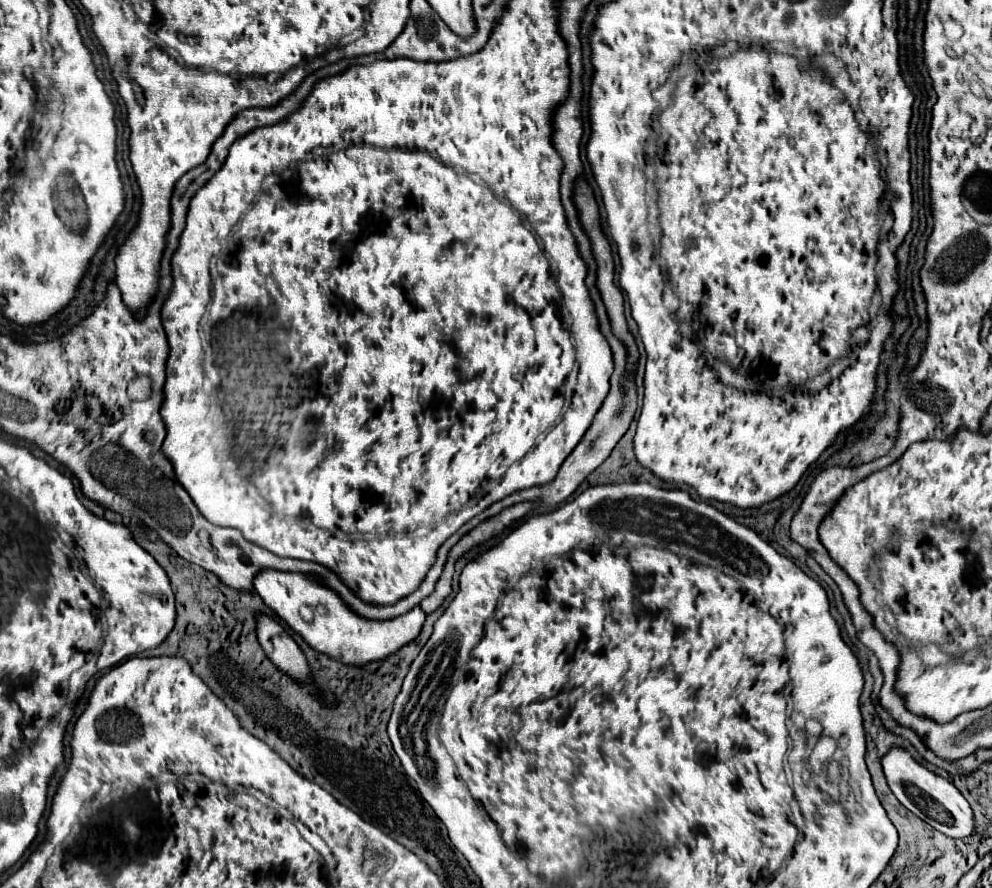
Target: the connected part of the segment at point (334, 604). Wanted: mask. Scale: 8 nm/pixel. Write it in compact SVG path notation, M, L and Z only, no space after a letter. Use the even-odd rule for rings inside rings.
M261 571L255 577L255 591L263 599L263 603L273 609L281 621L285 621L297 635L303 637L303 641L313 647L315 651L329 655L335 661L343 661L343 665L363 667L371 661L383 661L387 655L393 655L399 651L399 647L407 645L411 639L415 639L423 627L425 615L421 607L411 609L403 617L387 619L387 621L369 621L359 615L355 615L337 593L315 581L315 577L299 575L299 573L285 573L285 571ZM307 605L313 609L313 619L305 621L301 617L301 607Z

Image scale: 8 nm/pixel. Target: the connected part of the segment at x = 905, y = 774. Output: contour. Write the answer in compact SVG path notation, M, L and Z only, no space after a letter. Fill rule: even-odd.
M895 747L891 749L885 757L883 757L883 771L889 783L889 789L893 791L893 795L901 801L901 805L905 805L911 813L915 813L919 819L923 819L925 823L929 823L933 829L941 831L947 837L953 839L965 839L975 831L975 819L973 819L973 811L971 805L967 803L967 799L957 791L955 785L951 785L951 781L931 773L929 769L925 769L923 765L919 765L905 749Z

